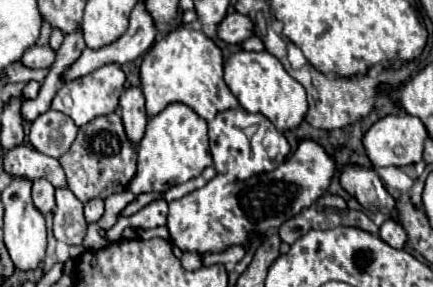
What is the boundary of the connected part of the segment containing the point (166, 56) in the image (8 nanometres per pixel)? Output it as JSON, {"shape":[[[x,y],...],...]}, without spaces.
{"shape":[[[179,26],[159,40],[145,56],[139,68],[141,90],[147,102],[147,116],[159,114],[173,102],[187,104],[203,120],[213,120],[219,112],[239,106],[239,100],[231,94],[223,82],[223,54],[211,38],[201,30]]]}

